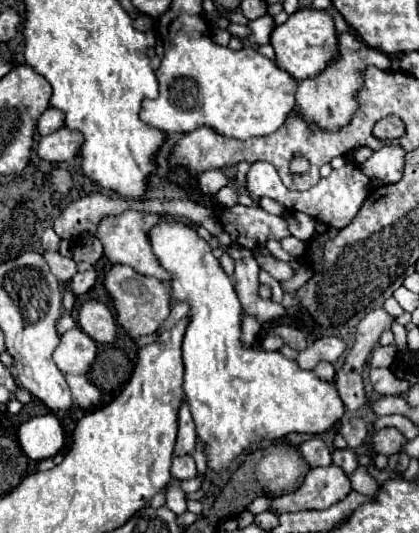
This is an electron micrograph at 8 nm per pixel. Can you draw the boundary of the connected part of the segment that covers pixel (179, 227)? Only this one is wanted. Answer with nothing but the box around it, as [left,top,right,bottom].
[151,221,345,471]

